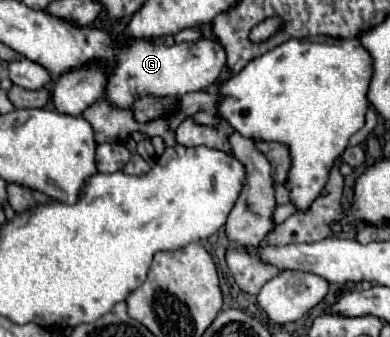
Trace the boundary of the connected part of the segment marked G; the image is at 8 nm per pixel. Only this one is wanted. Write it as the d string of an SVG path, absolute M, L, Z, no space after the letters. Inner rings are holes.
M213 39L177 45L141 41L141 45L129 45L125 53L109 53L109 57L117 57L117 73L113 73L113 81L109 81L107 97L109 103L119 109L129 109L129 101L133 101L137 93L153 93L157 97L181 97L191 91L201 91L217 81L227 61L225 49L219 41Z

